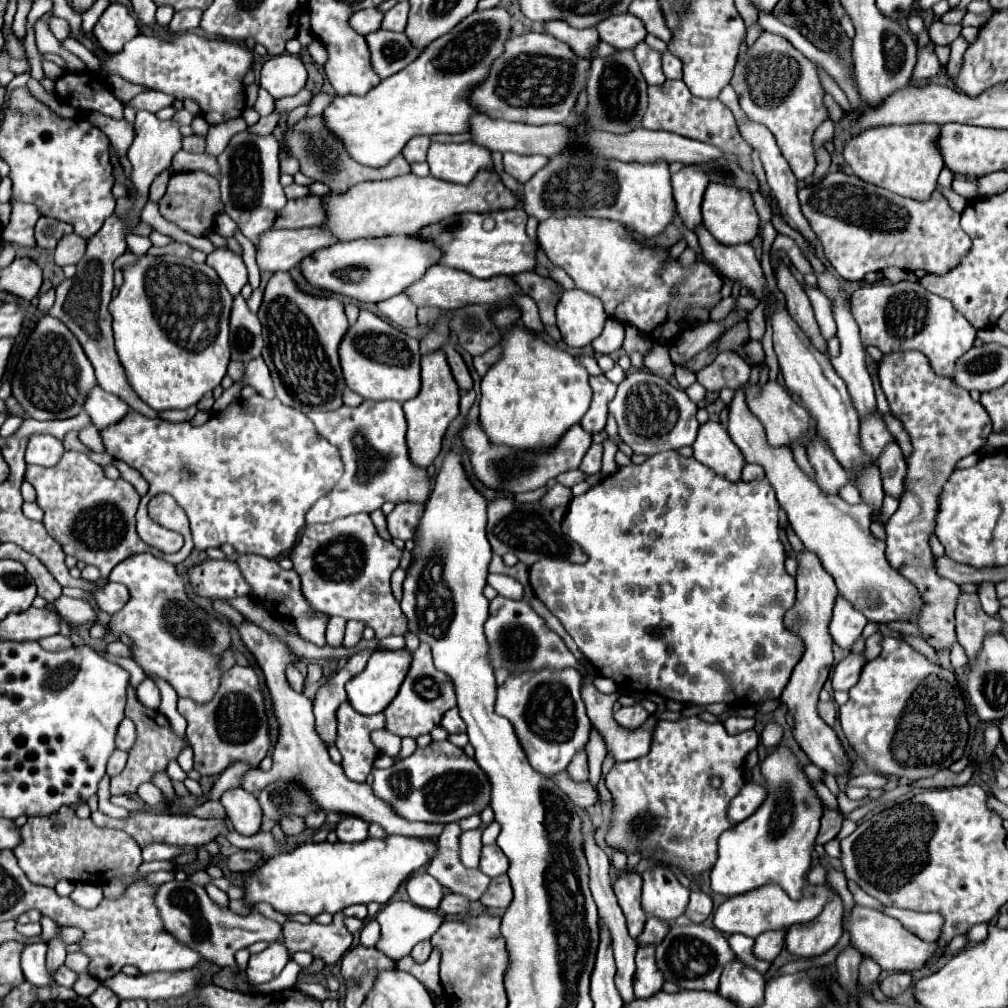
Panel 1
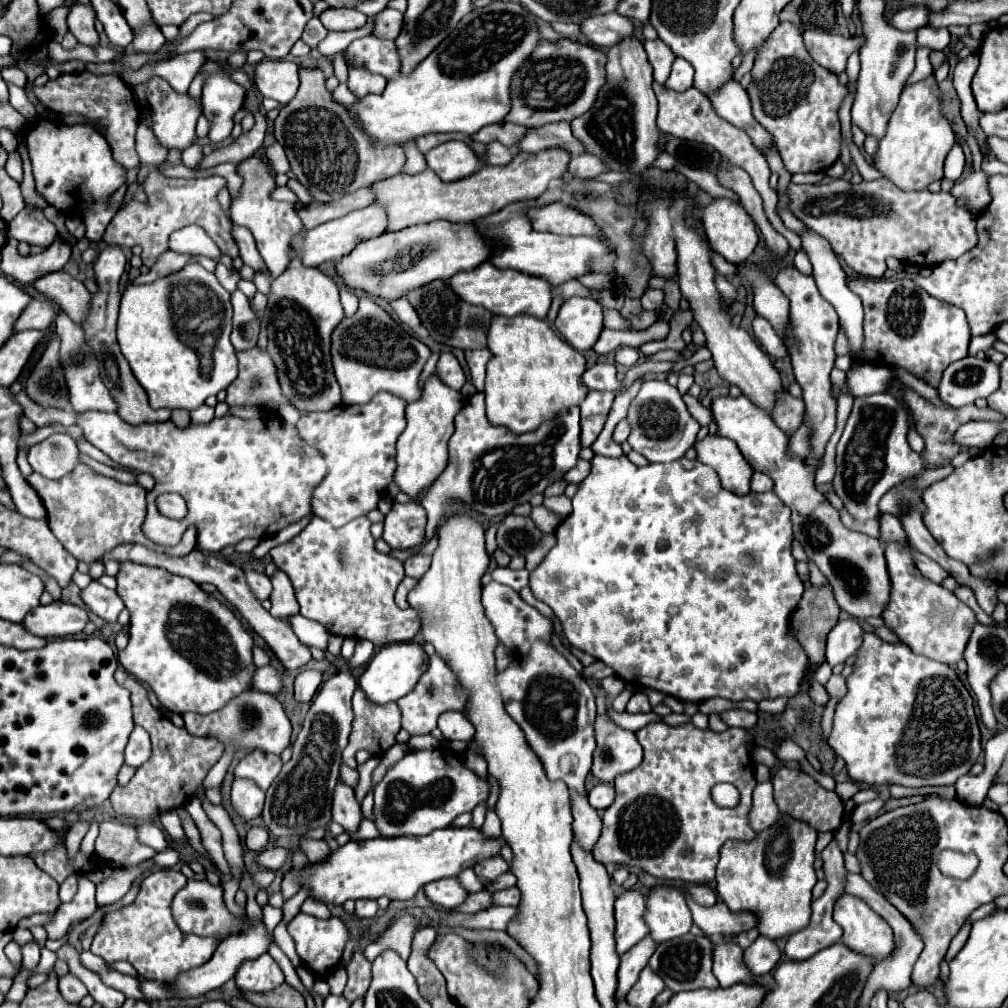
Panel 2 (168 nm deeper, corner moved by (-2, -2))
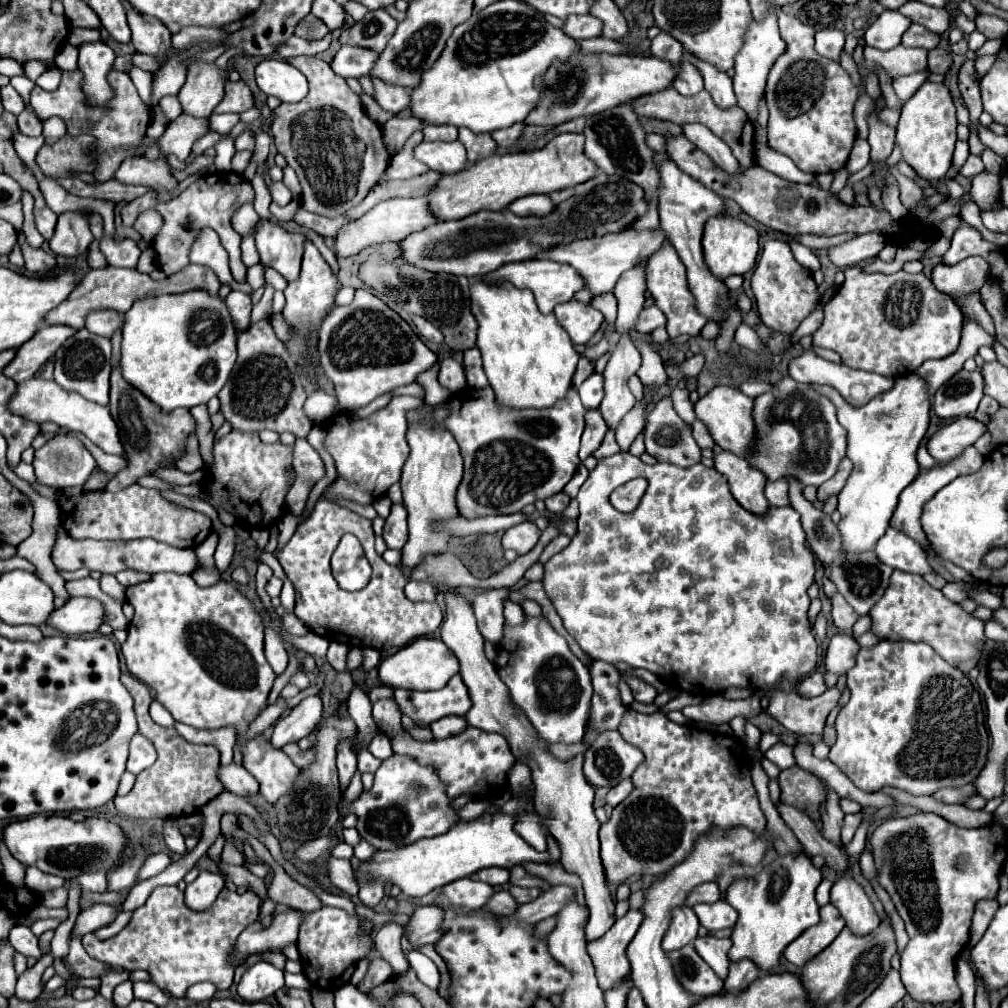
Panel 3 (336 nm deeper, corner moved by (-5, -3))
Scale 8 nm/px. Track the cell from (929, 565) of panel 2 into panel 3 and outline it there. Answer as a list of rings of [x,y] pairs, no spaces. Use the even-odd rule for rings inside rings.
[[[892,526],[886,530],[886,536],[878,540],[876,556],[882,564],[902,572],[920,576],[932,572],[932,568],[926,562],[926,554],[922,554],[922,548],[918,548],[914,540],[908,540],[908,536],[902,536],[902,532],[894,532]]]

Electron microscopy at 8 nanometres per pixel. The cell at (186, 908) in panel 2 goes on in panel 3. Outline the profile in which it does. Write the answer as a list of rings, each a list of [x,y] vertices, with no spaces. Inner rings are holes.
[[[200,872],[194,882],[186,886],[186,904],[192,910],[206,910],[214,904],[218,890],[224,888],[224,876],[214,872]]]

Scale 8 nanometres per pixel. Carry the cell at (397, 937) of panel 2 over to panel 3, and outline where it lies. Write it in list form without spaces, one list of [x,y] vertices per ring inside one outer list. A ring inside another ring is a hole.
[[[410,952],[408,954],[408,962],[416,970],[420,982],[424,982],[428,988],[434,988],[434,990],[438,988],[438,984],[440,984],[440,972],[438,972],[436,964],[428,956],[424,956],[420,952]]]

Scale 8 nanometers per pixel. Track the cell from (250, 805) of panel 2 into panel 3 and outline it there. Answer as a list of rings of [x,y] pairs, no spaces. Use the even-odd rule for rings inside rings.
[[[230,762],[228,766],[218,766],[218,780],[222,782],[224,790],[244,796],[244,798],[252,798],[258,794],[258,782],[256,778],[242,766],[236,762]]]

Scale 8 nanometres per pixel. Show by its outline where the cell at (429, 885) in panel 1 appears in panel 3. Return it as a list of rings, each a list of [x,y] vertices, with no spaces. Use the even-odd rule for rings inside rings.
[[[460,878],[460,880],[446,884],[442,892],[446,892],[450,900],[454,900],[456,904],[462,904],[464,908],[482,908],[492,898],[496,888],[484,882],[470,880],[470,878]]]

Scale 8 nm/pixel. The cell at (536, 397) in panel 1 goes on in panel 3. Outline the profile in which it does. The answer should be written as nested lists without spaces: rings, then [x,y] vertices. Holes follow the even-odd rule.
[[[472,278],[470,306],[478,320],[476,346],[482,352],[484,372],[500,404],[510,408],[550,408],[566,396],[580,356],[556,316],[544,316],[538,310],[530,290],[518,290],[506,282],[488,284],[482,278]]]

